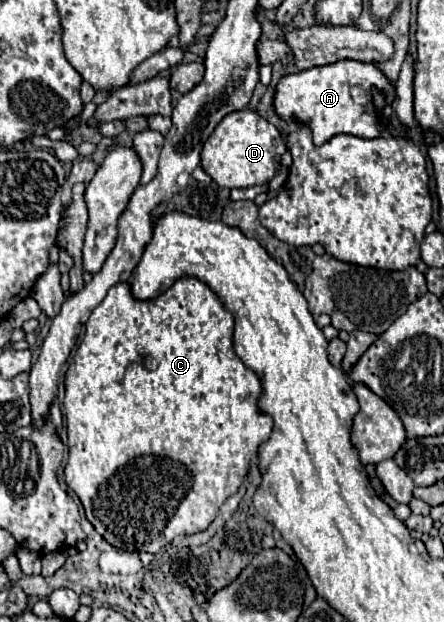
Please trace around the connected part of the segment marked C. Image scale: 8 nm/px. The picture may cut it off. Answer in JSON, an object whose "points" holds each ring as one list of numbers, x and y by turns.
{"points":[[194,277,178,279,172,285,172,293,164,293,158,299,140,301,132,297,130,283,116,283,104,297,104,301,92,311,86,321,86,335,72,363,66,371,66,397,64,397,64,413,68,421,68,465,66,465,66,483,80,497,86,517,94,525,94,529,114,547,124,551,148,551,158,553,168,541,176,535,190,535,204,531,216,517,218,507,238,491,246,473,250,455,258,451,258,445,268,441,272,433,272,417,258,413,258,397,260,397,260,381,254,371,246,369,246,365,236,357,232,349,232,333,234,333,234,317,222,307,220,299,210,291,210,287]]}

